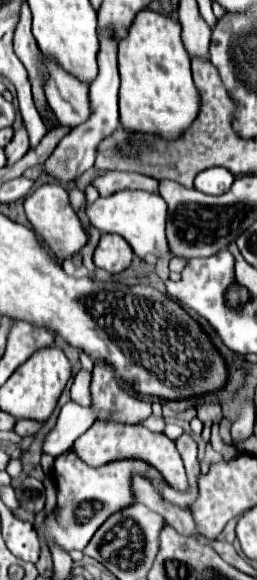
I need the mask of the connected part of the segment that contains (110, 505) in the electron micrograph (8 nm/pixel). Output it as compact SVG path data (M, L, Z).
M183 434L177 440L179 453L187 470L187 478L191 484L191 490L187 494L179 494L175 490L171 490L171 486L167 486L167 482L163 482L163 478L157 474L157 470L151 470L151 466L145 466L145 462L113 462L111 466L101 466L101 468L91 468L85 462L79 462L79 458L75 458L73 450L67 450L65 454L55 458L53 464L53 472L55 472L55 482L57 482L57 510L43 522L41 526L41 536L45 538L45 542L55 542L59 546L63 546L67 552L77 548L83 550L89 540L93 538L93 534L99 530L99 526L115 512L129 508L135 504L135 492L133 492L133 476L139 474L147 480L151 480L151 484L155 484L155 490L161 494L163 500L167 500L173 506L179 508L191 508L191 504L197 498L197 476L199 472L199 462L197 462L197 444L191 436Z

